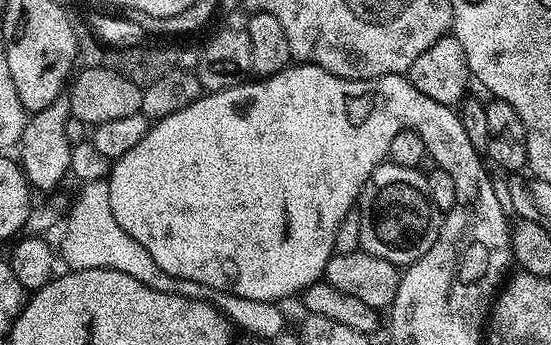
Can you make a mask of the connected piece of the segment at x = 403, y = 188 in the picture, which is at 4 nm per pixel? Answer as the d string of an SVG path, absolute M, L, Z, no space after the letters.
M382 163L366 183L359 198L361 210L361 249L398 267L408 267L439 239L442 210L435 207L429 190L429 179L420 168L408 169Z

